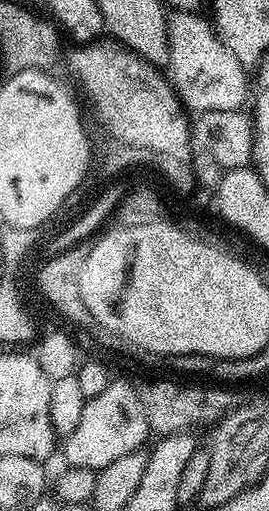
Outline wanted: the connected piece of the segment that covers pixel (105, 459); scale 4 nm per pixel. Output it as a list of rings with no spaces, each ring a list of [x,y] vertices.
[[[113,380],[107,385],[105,392],[87,400],[77,428],[73,428],[73,432],[66,435],[64,442],[67,443],[64,446],[62,443],[61,454],[63,450],[64,456],[67,457],[66,465],[98,472],[113,464],[113,460],[120,456],[129,456],[129,452],[143,450],[143,441],[146,438],[149,438],[149,431],[138,389],[127,382]]]

